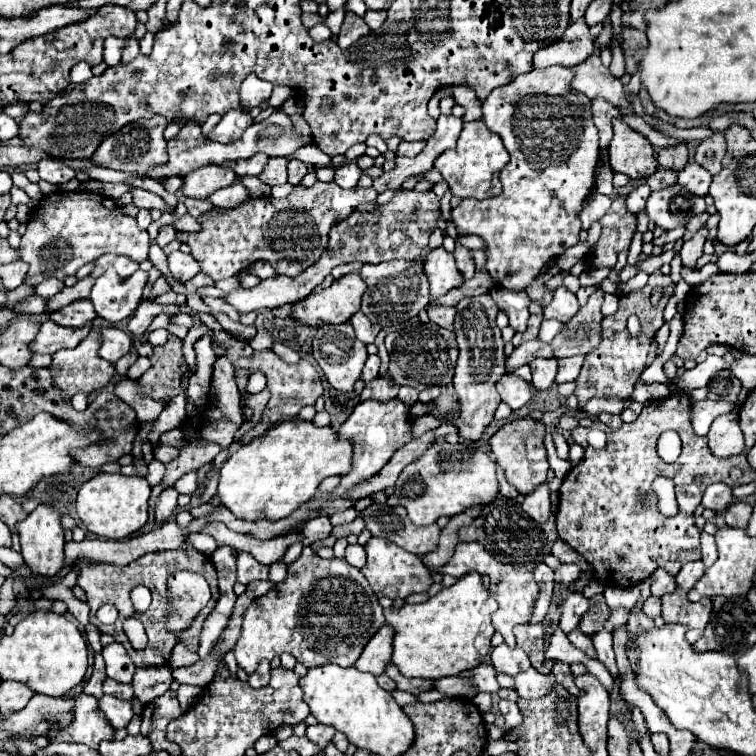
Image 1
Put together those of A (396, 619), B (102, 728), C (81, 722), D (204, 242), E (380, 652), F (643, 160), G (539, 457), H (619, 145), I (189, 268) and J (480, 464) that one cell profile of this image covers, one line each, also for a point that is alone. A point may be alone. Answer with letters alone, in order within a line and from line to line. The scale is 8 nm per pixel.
A
B C
D
E
F H
G
I
J

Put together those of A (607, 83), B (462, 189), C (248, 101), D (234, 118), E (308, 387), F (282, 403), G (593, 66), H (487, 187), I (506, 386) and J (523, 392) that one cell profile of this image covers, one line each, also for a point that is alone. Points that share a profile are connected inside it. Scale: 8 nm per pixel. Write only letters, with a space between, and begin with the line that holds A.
A G
B H
C
D
E F
I J

